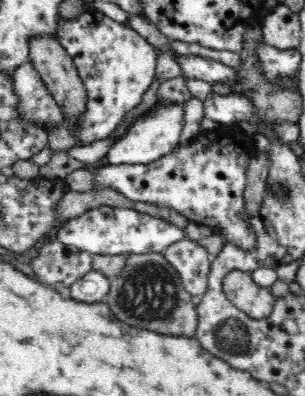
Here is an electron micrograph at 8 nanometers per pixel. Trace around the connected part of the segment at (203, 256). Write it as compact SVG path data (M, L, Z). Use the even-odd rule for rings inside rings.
M181 240L163 250L163 258L181 276L183 286L191 298L199 300L207 292L213 260L205 246L201 246L197 240Z

